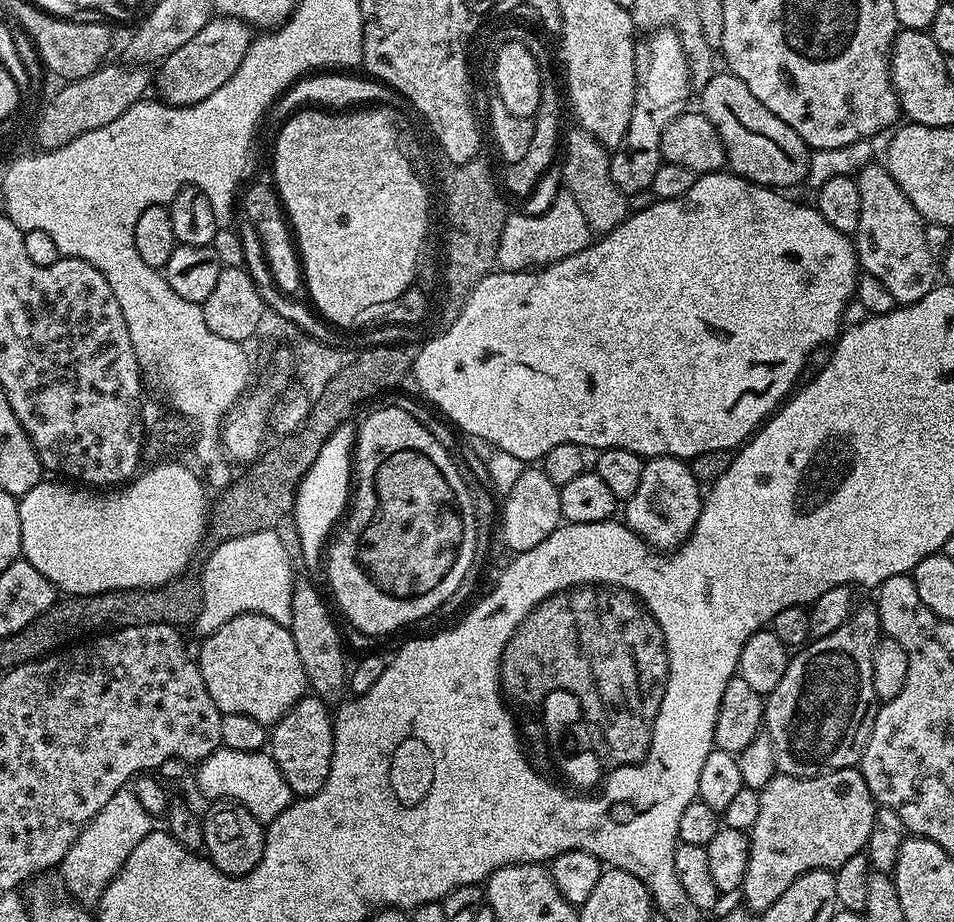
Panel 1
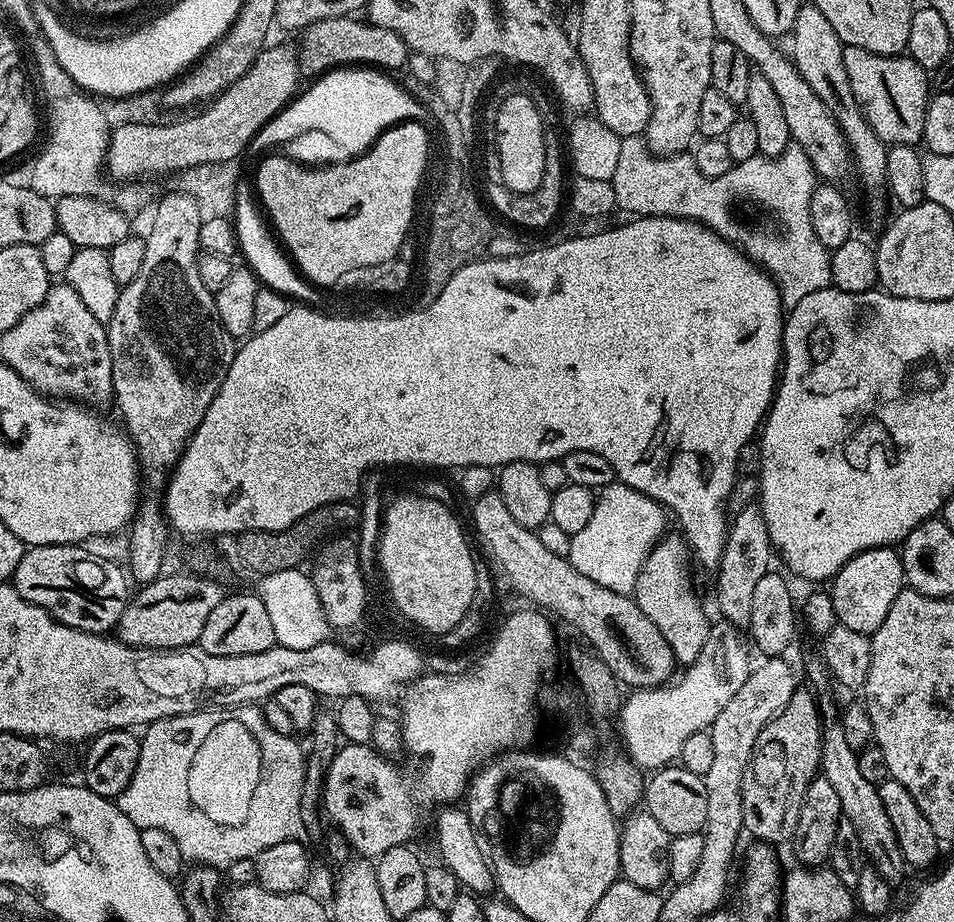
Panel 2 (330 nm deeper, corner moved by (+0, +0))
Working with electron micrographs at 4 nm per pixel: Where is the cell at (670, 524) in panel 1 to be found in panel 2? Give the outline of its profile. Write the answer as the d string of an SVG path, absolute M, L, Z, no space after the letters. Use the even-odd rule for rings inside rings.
M664 542L657 543L652 555L646 558L638 574L634 599L642 608L643 614L646 614L646 618L650 618L661 631L671 648L673 659L679 665L687 666L700 659L712 622L711 619L708 620L699 598L688 585L687 562L680 556L671 556Z

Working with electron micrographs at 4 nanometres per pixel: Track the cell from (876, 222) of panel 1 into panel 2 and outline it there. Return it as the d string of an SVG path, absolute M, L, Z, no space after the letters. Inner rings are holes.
M810 2L801 3L798 10L798 18L794 18L794 26L790 33L792 40L792 52L790 48L790 59L796 65L796 69L806 78L810 90L822 98L828 112L836 119L836 124L842 130L842 134L848 143L850 153L850 164L854 169L854 176L860 179L860 184L872 197L868 204L874 211L880 212L884 208L886 196L886 154L888 148L884 141L874 134L874 130L866 122L866 118L860 113L856 105L854 94L850 90L850 78L846 74L844 65L844 50L846 45L834 34L834 26L826 22L822 10Z

